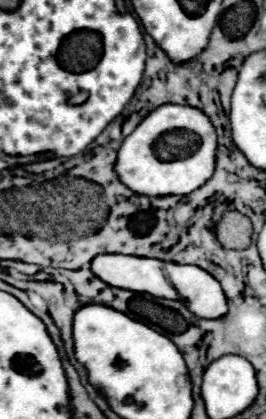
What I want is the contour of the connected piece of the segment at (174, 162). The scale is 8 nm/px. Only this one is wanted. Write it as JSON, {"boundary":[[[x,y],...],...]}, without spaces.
{"boundary":[[[164,104],[150,112],[118,148],[114,172],[134,194],[186,196],[210,180],[216,160],[216,130],[208,116],[192,106]]]}

